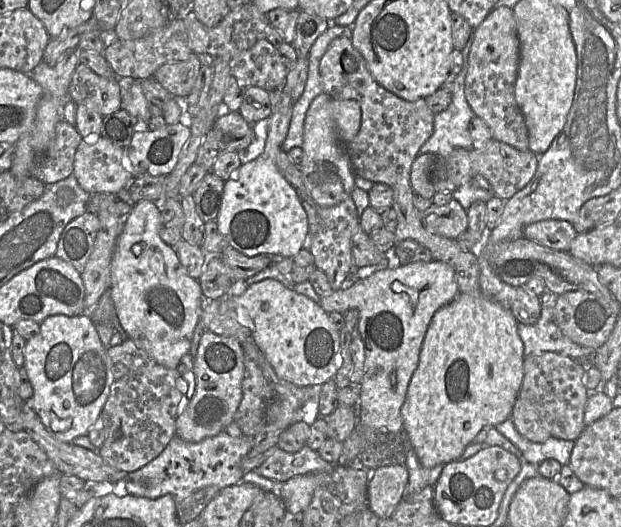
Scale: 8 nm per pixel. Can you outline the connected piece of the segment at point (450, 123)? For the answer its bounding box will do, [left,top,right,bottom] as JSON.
[421,30,476,155]

